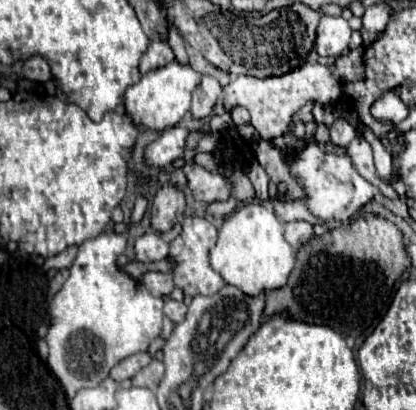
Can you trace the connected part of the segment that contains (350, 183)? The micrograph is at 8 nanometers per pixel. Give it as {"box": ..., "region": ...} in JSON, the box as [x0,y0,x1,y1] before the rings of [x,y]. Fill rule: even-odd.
{"box":[291,122,381,222],"region":[[[316,122],[305,123],[306,134],[309,136],[309,143],[305,150],[299,152],[299,158],[291,164],[291,174],[303,184],[307,192],[307,208],[311,214],[315,214],[319,220],[337,220],[347,222],[351,220],[365,204],[369,204],[381,190],[367,182],[355,166],[349,162],[349,156],[335,156],[329,152],[323,152],[315,142]]]}

